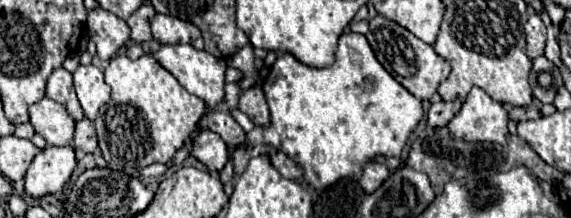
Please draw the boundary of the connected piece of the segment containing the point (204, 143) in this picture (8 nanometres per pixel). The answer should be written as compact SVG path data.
M202 130L194 142L192 142L192 152L196 160L200 160L210 172L220 172L228 160L228 150L222 138L210 130Z

